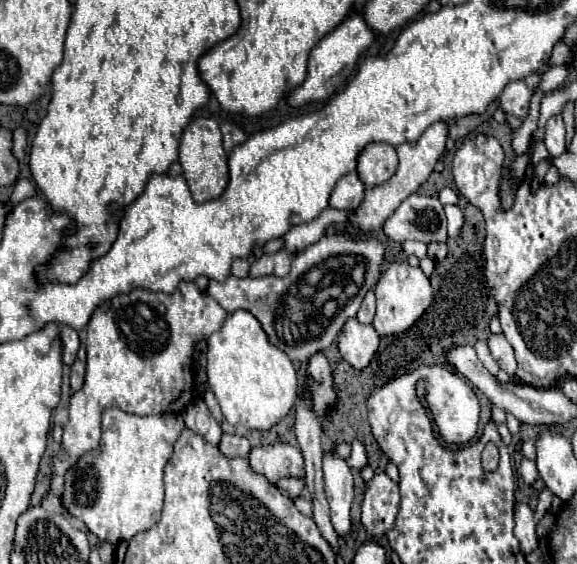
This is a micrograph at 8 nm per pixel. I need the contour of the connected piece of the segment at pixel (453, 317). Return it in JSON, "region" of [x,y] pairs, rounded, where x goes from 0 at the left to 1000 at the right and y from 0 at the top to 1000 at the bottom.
{"region":[[[795,344],[795,369],[802,372],[806,379],[806,394],[802,394],[802,404],[799,404],[799,415],[792,422],[778,422],[775,426],[775,440],[778,440],[778,450],[771,461],[764,465],[754,465],[754,479],[747,486],[747,507],[754,514],[754,525],[750,525],[750,535],[747,543],[737,550],[737,557],[709,582],[702,585],[698,592],[678,592],[678,596],[660,596],[660,610],[657,610],[657,621],[650,628],[650,635],[640,642],[636,652],[629,656],[615,656],[608,652],[598,638],[588,638],[581,649],[577,649],[577,677],[581,677],[581,695],[584,695],[584,713],[567,727],[567,734],[556,741],[556,755],[560,755],[560,766],[567,770],[567,777],[577,784],[577,787],[591,787],[591,784],[608,784],[612,777],[626,780],[633,787],[633,798],[636,798],[636,819],[640,826],[650,833],[650,837],[667,837],[667,826],[674,819],[671,805],[653,791],[653,784],[646,780],[646,770],[640,762],[640,752],[636,752],[636,709],[643,702],[646,691],[667,684],[671,677],[678,677],[685,667],[695,667],[695,663],[705,663],[709,656],[719,656],[726,652],[730,645],[737,649],[775,649],[775,635],[771,635],[771,621],[782,617],[782,613],[799,613],[799,610],[823,610],[827,603],[844,603],[847,599],[847,567],[851,560],[861,557],[861,535],[847,514],[847,504],[841,496],[841,486],[837,486],[837,429],[841,429],[841,387],[834,379],[834,372],[827,372],[820,362],[813,362],[799,344]]]}

